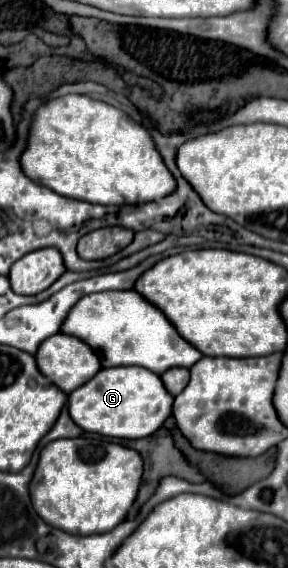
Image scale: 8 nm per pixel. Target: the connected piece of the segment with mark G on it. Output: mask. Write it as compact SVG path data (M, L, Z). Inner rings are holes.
M144 367L100 369L98 375L94 375L88 383L84 383L82 387L78 387L68 395L68 411L78 427L90 433L100 433L106 437L120 437L120 439L140 439L156 433L162 427L162 423L172 415L172 403L174 397L166 391L162 379Z

